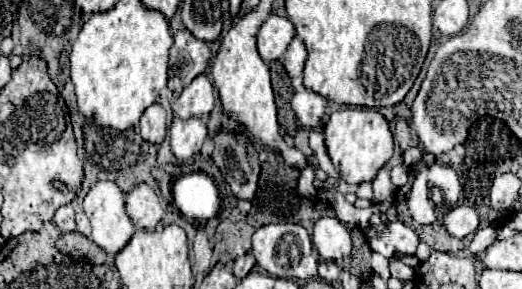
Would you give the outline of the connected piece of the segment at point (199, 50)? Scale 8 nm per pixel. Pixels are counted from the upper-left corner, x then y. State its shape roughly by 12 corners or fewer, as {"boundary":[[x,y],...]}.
{"boundary":[[175,32],[169,90],[181,94],[211,60],[209,44]]}

